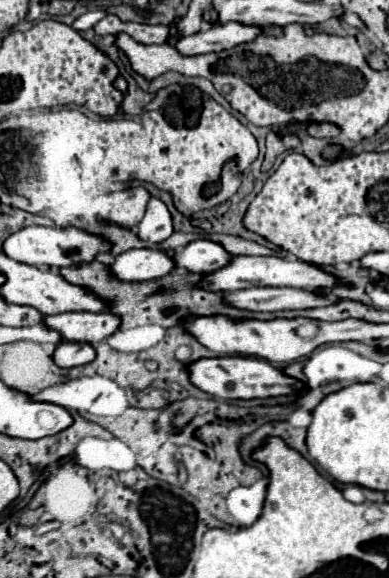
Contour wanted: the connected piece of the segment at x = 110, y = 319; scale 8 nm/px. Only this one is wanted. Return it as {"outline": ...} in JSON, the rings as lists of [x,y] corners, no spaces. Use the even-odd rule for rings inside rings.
{"outline":[[[60,313],[46,315],[44,325],[60,333],[62,341],[96,345],[108,339],[118,327],[120,319],[114,313]]]}

